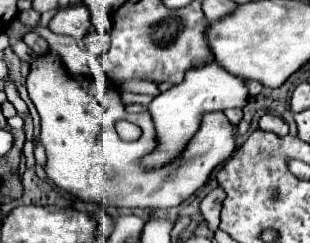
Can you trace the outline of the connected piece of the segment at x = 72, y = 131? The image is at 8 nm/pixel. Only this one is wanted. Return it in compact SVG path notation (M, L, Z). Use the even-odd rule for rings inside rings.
M31 34L27 36L29 46L35 50L35 60L31 64L31 72L27 78L27 90L31 100L35 102L39 114L41 114L41 144L45 146L47 152L47 166L45 172L49 176L49 180L63 192L83 200L83 202L97 202L103 206L127 206L127 208L171 208L171 206L179 206L181 202L185 202L189 196L193 196L211 176L211 172L225 164L233 152L235 152L235 132L231 122L225 118L223 112L215 112L215 114L207 114L203 116L201 128L197 130L197 134L187 142L183 154L179 156L179 160L173 160L171 164L163 164L163 166L141 166L141 158L145 158L147 154L151 154L157 146L157 136L155 136L155 128L153 122L149 118L149 112L143 114L129 114L121 102L119 92L115 90L93 90L93 88L85 88L85 84L77 82L67 68L61 64L57 54L51 54L47 50L45 40L41 40L39 36ZM119 120L127 120L137 124L143 134L139 140L135 142L125 142L117 136L115 132L115 124Z

